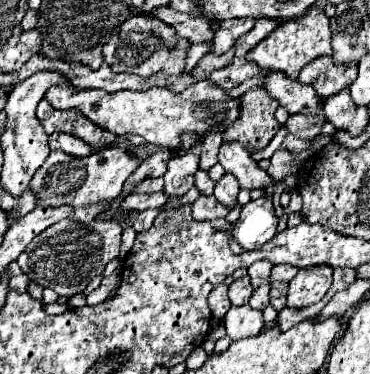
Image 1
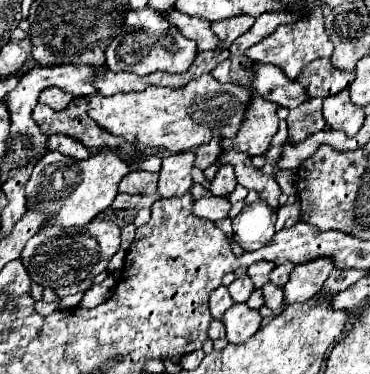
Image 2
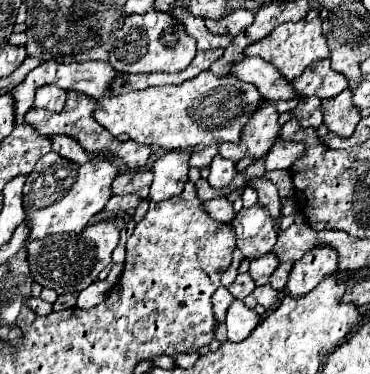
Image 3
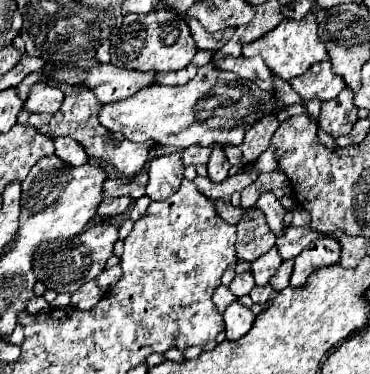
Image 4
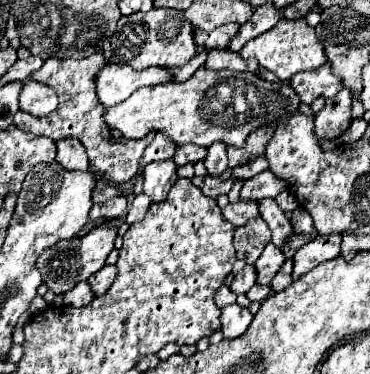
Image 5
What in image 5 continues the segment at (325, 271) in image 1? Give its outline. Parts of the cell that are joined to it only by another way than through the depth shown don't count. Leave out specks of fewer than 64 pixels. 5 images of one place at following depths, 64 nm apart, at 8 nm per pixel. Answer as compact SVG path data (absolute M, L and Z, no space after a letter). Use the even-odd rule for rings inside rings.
M330 234L330 236L318 236L310 242L306 242L302 248L296 250L294 260L294 272L292 278L300 278L302 274L310 272L312 268L316 268L318 264L336 258L340 254L340 242L342 236L340 234Z

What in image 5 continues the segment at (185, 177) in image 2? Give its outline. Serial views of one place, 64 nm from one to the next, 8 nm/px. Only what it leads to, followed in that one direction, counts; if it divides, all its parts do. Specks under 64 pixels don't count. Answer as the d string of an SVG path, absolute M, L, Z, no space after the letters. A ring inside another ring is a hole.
M164 160L164 162L150 162L144 168L144 194L150 196L156 202L162 202L168 196L168 190L176 182L176 164L174 160Z

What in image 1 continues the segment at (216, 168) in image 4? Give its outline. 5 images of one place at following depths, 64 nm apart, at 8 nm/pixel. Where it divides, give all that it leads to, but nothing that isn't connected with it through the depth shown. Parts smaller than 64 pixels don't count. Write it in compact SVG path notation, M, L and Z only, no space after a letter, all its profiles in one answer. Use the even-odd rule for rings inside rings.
M226 172L226 174L216 182L216 186L214 186L214 196L216 196L224 206L232 208L232 206L236 204L236 194L238 194L238 190L240 190L240 186L236 184L236 178L234 178L230 172Z

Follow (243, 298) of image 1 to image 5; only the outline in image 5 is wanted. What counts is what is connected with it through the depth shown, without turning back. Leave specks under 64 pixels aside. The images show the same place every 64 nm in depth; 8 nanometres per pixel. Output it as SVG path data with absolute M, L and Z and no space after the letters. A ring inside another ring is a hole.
M244 266L244 270L234 276L234 282L230 284L230 290L236 292L236 294L246 294L254 284L256 284L254 266Z

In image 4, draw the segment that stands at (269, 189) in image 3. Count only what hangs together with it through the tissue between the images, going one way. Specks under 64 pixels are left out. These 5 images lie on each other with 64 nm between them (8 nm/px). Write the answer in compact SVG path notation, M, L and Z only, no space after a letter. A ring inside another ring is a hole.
M270 192L260 194L260 198L256 202L256 208L260 208L264 212L264 216L268 220L268 226L272 228L272 232L276 236L282 236L286 232L286 224L284 224L286 210L280 206L280 202L274 194L270 194Z

